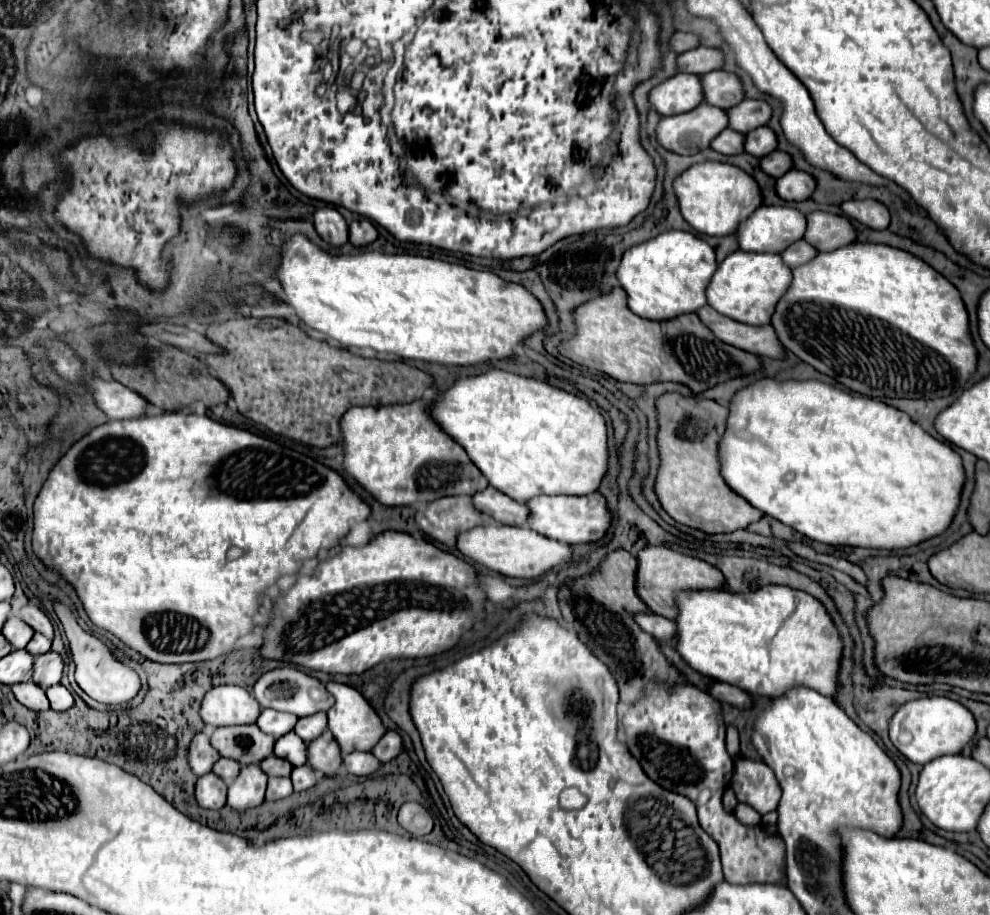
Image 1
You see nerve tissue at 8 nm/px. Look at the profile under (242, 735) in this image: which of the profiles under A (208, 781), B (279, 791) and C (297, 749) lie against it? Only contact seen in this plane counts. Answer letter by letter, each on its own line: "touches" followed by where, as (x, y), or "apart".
A: apart
B: apart
C: touches (274, 746)

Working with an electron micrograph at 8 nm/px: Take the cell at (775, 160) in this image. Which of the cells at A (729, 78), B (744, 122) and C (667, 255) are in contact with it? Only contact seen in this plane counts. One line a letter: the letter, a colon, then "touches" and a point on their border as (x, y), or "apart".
A: apart
B: apart
C: apart

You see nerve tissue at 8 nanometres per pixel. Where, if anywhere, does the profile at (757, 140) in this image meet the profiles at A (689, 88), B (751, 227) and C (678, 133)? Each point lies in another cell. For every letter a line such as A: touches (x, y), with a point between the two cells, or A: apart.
A: apart
B: apart
C: apart

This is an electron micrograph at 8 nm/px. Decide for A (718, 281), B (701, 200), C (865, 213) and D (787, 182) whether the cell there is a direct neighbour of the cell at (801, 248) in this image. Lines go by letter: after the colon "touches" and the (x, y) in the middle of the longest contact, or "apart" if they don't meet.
A: touches (784, 261)
B: apart
C: apart
D: apart

